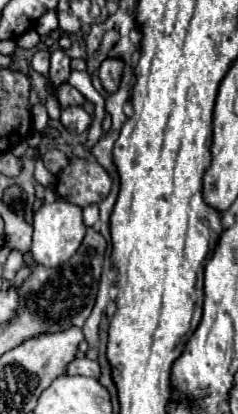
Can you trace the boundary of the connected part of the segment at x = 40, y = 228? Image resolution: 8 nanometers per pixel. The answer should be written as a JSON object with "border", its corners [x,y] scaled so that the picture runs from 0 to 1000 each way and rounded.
{"border":[[[235,481],[218,490],[185,490],[143,514],[134,548],[143,548],[134,621],[151,635],[168,635],[185,645],[244,645],[252,635],[294,626],[294,616],[311,616],[311,606],[328,606],[328,597],[353,577],[353,563],[361,563],[361,543],[345,534],[345,500],[319,490],[294,490],[277,481]]]}

